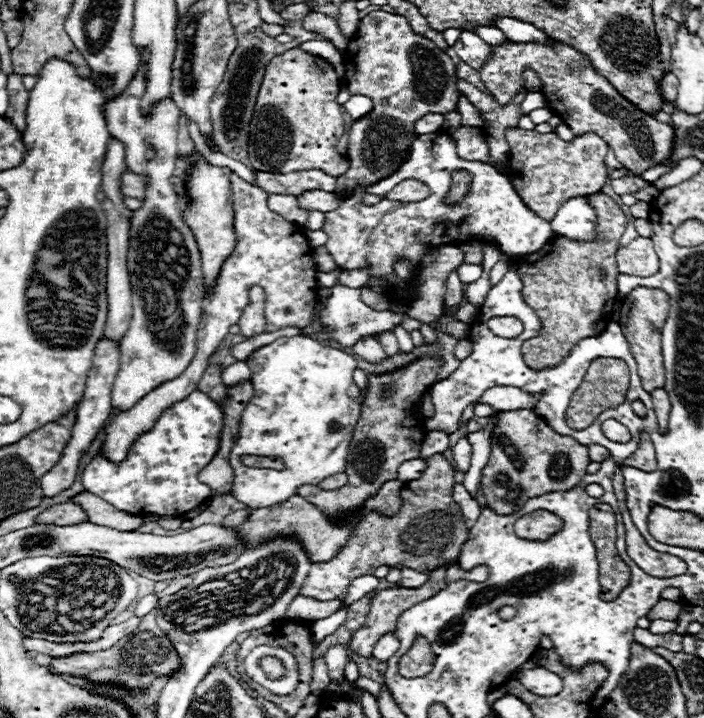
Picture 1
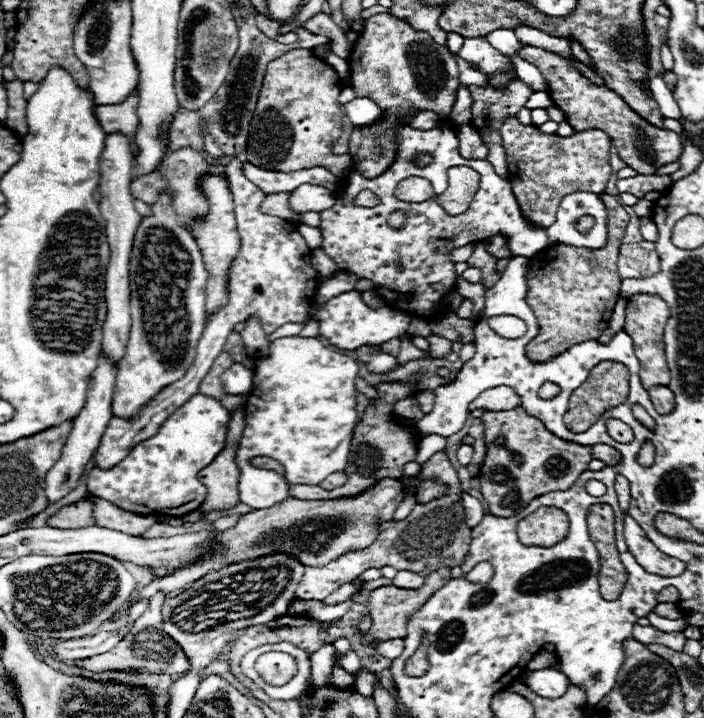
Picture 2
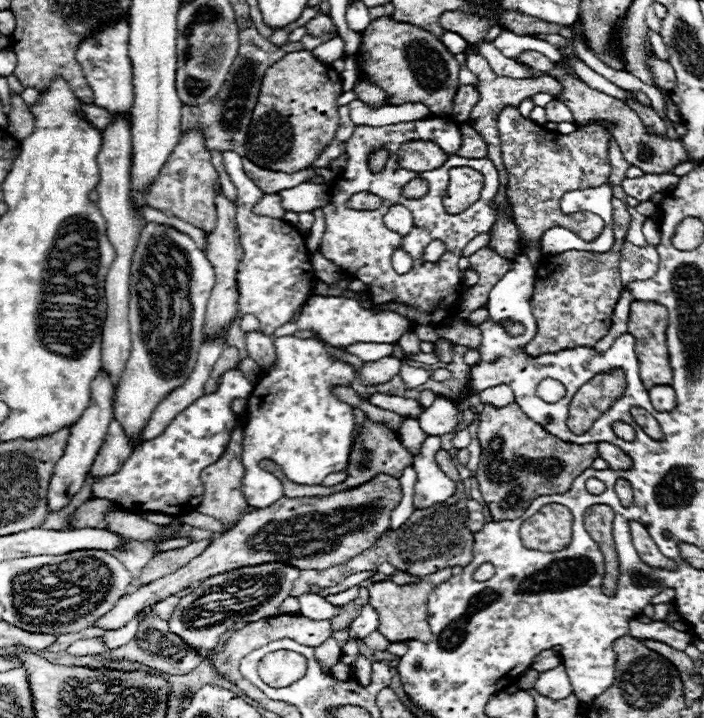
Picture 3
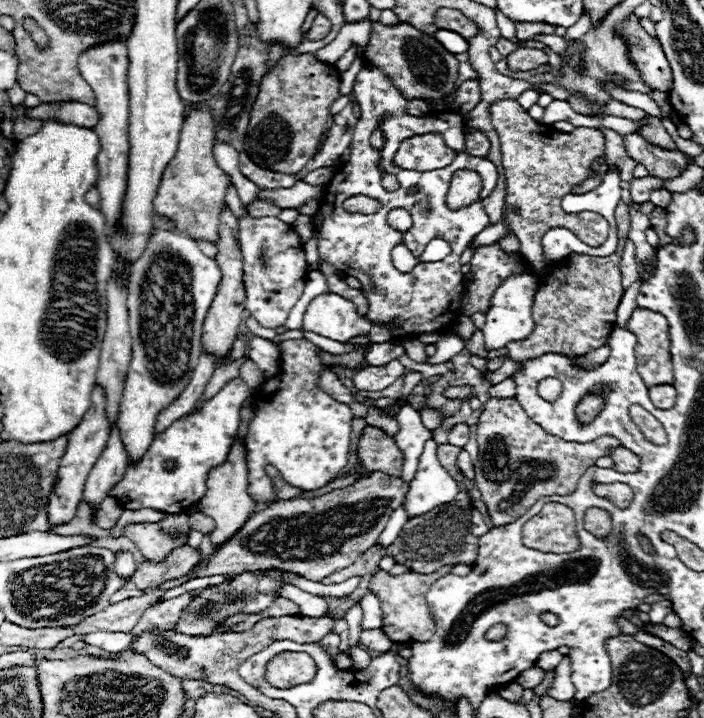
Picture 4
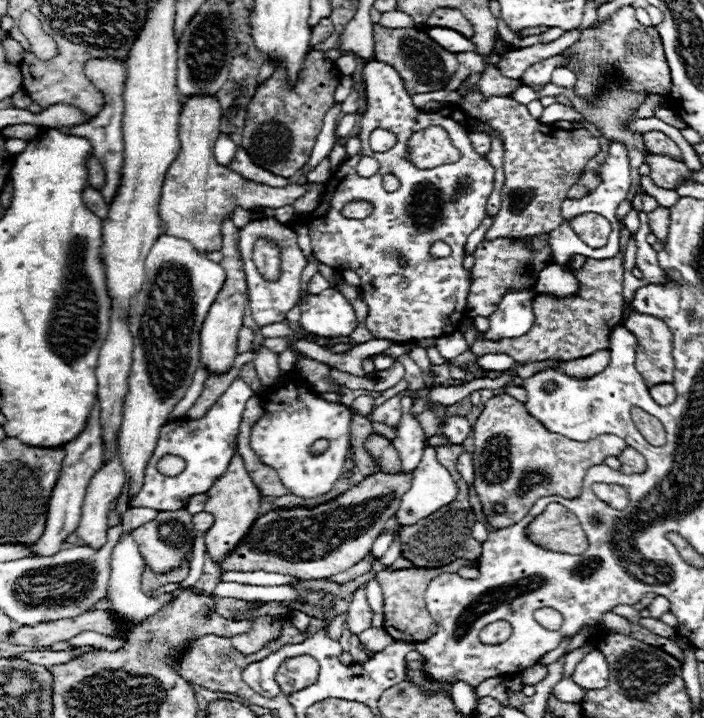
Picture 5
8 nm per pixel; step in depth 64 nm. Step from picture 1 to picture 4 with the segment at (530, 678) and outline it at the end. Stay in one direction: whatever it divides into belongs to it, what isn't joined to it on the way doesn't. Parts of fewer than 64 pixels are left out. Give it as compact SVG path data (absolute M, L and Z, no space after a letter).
M564 656L562 662L556 666L554 684L552 684L552 688L548 690L548 696L550 696L550 698L554 698L554 700L572 700L572 698L574 698L576 688L574 688L572 680L570 680L570 674L572 674L570 664L572 664L572 660L570 660L568 656Z

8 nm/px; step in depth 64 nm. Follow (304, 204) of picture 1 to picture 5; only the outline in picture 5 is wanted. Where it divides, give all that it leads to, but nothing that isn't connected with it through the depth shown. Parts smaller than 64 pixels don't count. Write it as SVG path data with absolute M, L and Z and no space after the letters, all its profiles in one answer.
M180 96L180 114L178 114L178 138L180 152L176 160L170 164L166 172L166 180L162 186L160 198L160 218L166 224L164 234L178 236L182 240L190 240L192 246L208 254L212 250L222 248L222 232L220 224L234 214L234 208L280 208L286 204L294 204L306 192L306 186L288 184L282 188L258 184L254 180L242 178L238 172L218 164L214 158L214 144L220 136L220 120L222 108L216 96Z

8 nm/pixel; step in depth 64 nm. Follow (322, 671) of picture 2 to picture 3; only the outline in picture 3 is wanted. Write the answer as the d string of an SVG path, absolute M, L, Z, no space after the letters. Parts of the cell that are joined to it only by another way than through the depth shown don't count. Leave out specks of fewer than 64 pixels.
M328 638L326 642L322 642L316 648L316 658L322 662L322 666L326 670L330 670L338 662L338 658L340 658L340 644L334 638Z

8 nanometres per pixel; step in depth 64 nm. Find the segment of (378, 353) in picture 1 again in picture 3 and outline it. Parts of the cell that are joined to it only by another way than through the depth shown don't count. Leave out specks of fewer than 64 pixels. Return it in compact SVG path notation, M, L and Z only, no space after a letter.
M388 356L388 358L382 358L378 362L364 362L364 366L360 368L360 382L364 386L376 386L376 384L384 384L388 380L392 380L398 372L400 372L400 366L402 362Z

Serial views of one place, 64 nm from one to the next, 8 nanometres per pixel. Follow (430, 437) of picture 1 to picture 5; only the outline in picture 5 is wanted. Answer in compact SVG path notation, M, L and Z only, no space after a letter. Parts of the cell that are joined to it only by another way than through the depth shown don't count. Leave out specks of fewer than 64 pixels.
M426 448L414 472L414 480L406 496L402 496L400 510L396 512L400 526L416 524L418 520L434 514L438 508L456 498L456 482L450 472L436 460L434 448Z

